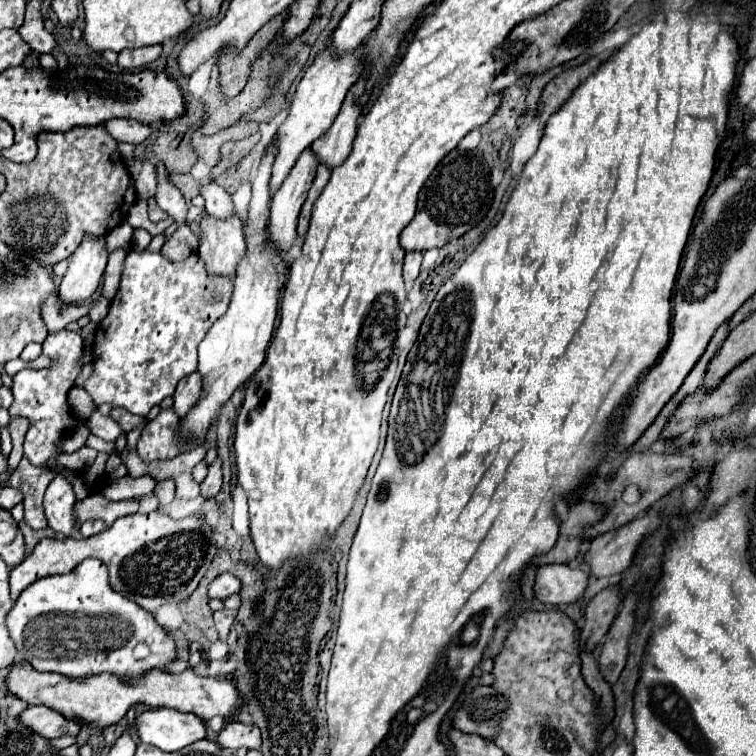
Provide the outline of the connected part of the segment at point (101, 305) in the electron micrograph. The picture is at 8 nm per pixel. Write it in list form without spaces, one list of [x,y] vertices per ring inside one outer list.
[[[101,299],[93,309],[91,309],[91,313],[89,313],[89,319],[91,319],[91,323],[99,323],[101,319],[105,319],[105,315],[109,313],[109,305],[111,305],[111,301],[109,299]]]

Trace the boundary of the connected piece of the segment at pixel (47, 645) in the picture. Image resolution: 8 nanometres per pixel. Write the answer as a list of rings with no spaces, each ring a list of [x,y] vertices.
[[[85,559],[67,575],[51,575],[31,583],[7,613],[7,627],[17,647],[17,659],[27,661],[37,671],[53,671],[71,679],[111,673],[123,681],[137,683],[151,669],[167,671],[177,659],[173,635],[167,633],[149,611],[109,587],[107,567],[99,559]]]

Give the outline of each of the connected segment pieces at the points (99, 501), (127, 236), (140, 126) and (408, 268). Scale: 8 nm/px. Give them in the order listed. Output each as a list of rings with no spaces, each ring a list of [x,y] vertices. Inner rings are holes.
[[[93,493],[89,497],[85,497],[85,501],[75,501],[75,517],[77,517],[77,527],[83,521],[89,519],[97,519],[107,523],[107,527],[125,515],[137,513],[137,501],[135,499],[127,499],[127,501],[109,501],[105,497],[101,497],[99,493]]]
[[[129,223],[117,225],[117,229],[113,229],[113,231],[105,237],[107,253],[113,253],[115,249],[127,249],[127,247],[129,247],[129,241],[131,241],[131,233],[133,233],[133,227],[131,227]]]
[[[113,119],[113,121],[105,123],[105,127],[117,141],[125,141],[125,143],[133,143],[133,145],[143,143],[151,135],[151,125],[145,125],[145,123],[133,121],[133,119]]]
[[[413,251],[405,255],[405,263],[403,263],[403,279],[405,281],[415,281],[419,275],[419,265],[421,265],[421,253]]]

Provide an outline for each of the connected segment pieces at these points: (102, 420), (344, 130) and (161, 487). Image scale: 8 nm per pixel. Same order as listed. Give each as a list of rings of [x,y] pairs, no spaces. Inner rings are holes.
[[[97,411],[89,417],[89,429],[91,429],[93,435],[97,435],[105,441],[111,441],[111,443],[117,441],[117,437],[125,433],[119,425],[115,425],[115,421],[111,417],[103,417]]]
[[[361,79],[349,89],[341,105],[341,111],[333,121],[333,125],[329,127],[329,131],[325,131],[325,135],[321,135],[311,145],[313,155],[319,159],[319,163],[327,165],[329,169],[335,169],[337,165],[341,165],[351,153],[351,143],[357,133],[357,117],[361,113],[361,107],[357,105],[357,101],[363,95],[363,87],[365,87],[365,81]]]
[[[169,478],[157,483],[154,493],[159,500],[159,505],[164,506],[175,499],[175,483]]]

